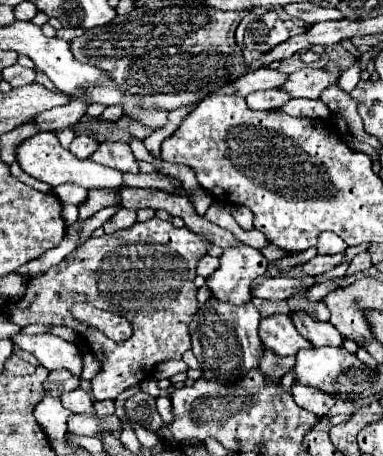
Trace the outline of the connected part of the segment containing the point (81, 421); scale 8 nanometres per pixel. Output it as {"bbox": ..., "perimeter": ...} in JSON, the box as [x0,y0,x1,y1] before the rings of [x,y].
{"bbox":[68,414,122,440],"perimeter":[[[72,414],[68,418],[68,434],[72,436],[92,436],[104,440],[110,432],[114,438],[120,438],[122,420],[116,414],[110,416],[92,416],[92,414]]]}

